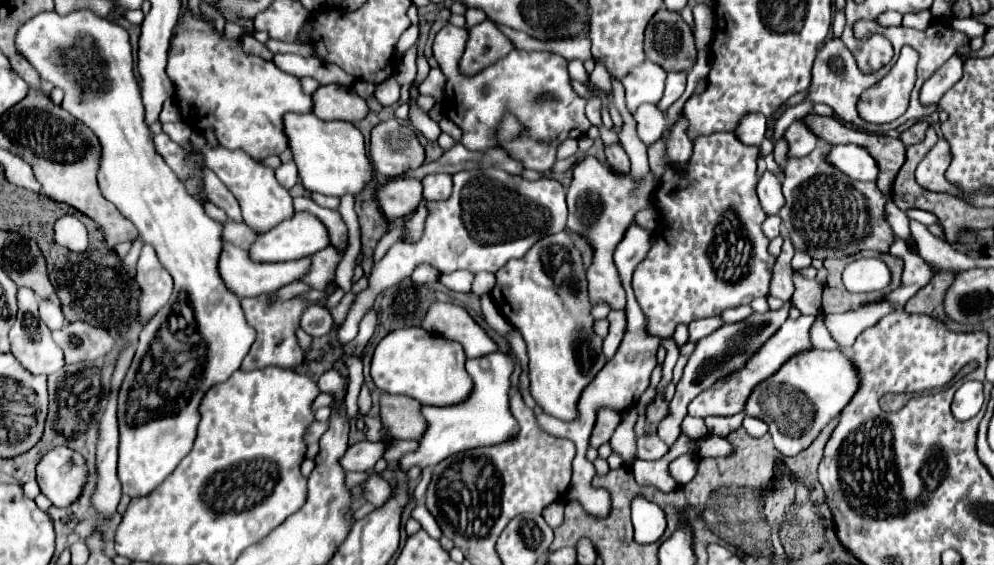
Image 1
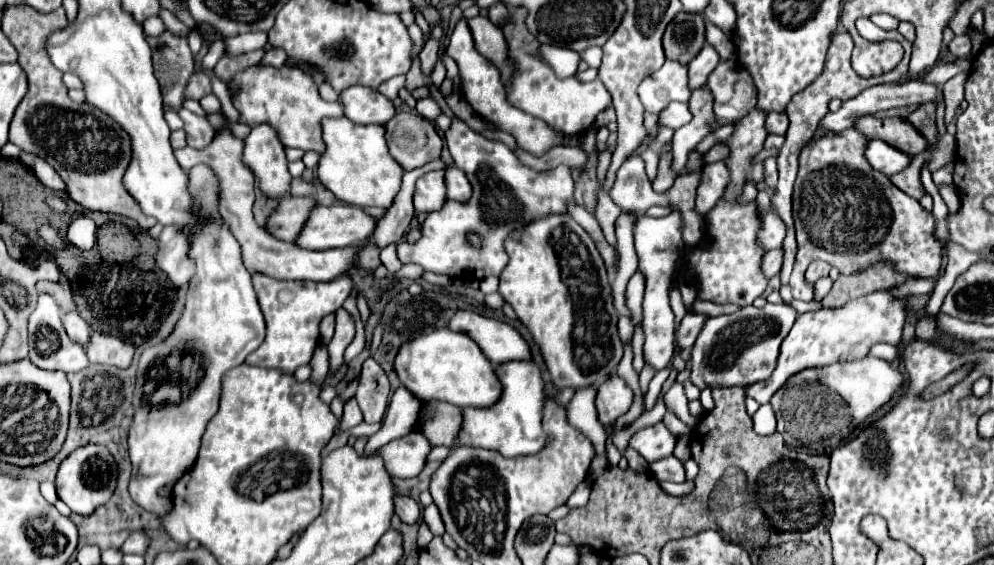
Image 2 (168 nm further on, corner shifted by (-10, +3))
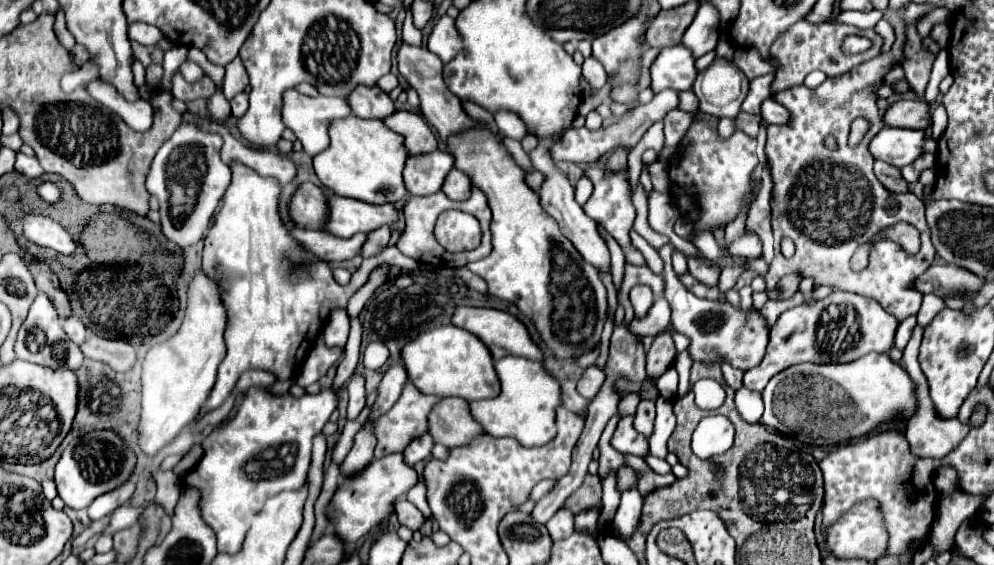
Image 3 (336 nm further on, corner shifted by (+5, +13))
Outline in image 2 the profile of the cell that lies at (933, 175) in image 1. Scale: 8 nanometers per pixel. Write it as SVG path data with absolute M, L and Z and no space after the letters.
M950 163L950 165L944 165L942 169L938 169L938 171L934 171L932 173L932 179L934 179L934 183L940 187L940 185L952 185L952 169L954 169L954 163Z

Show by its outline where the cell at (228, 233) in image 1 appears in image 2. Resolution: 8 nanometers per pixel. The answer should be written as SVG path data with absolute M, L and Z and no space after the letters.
M312 197L282 199L282 203L268 221L268 231L282 241L296 241L314 207L316 201Z

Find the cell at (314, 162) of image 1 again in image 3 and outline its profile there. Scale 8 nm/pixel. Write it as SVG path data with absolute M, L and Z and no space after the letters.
M349 115L345 119L333 119L329 123L329 147L313 157L313 167L319 181L335 195L361 199L365 203L397 203L407 197L403 187L403 165L407 151L401 145L401 137L383 127L379 119L359 119Z

